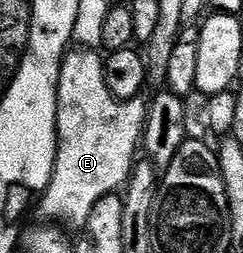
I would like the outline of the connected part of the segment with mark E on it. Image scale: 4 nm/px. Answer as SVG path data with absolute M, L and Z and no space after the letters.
M75 48L64 57L63 65L59 68L59 103L55 117L55 171L51 174L51 183L41 195L43 214L47 218L86 223L97 200L107 194L116 193L130 178L137 161L135 146L137 150L143 137L148 103L142 97L128 102L114 98L105 84L104 59L98 58L99 56L94 50Z

